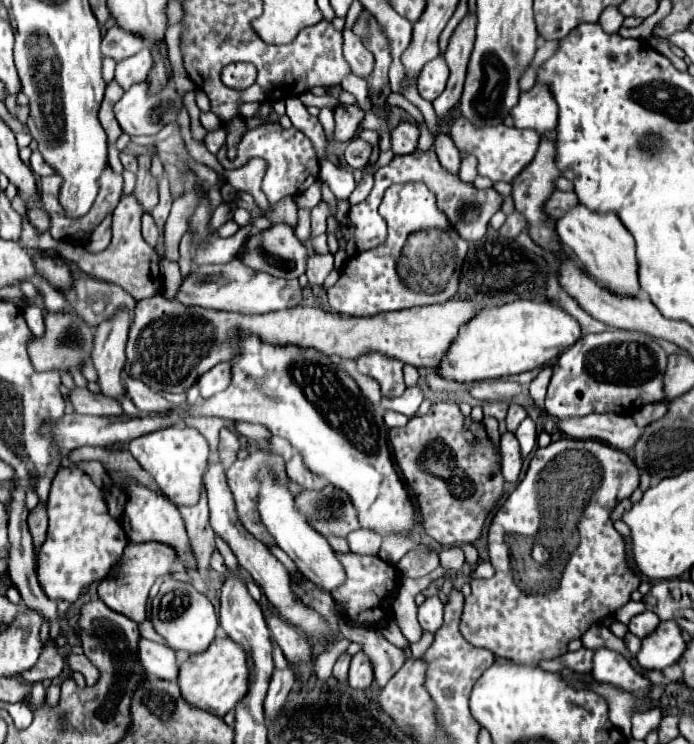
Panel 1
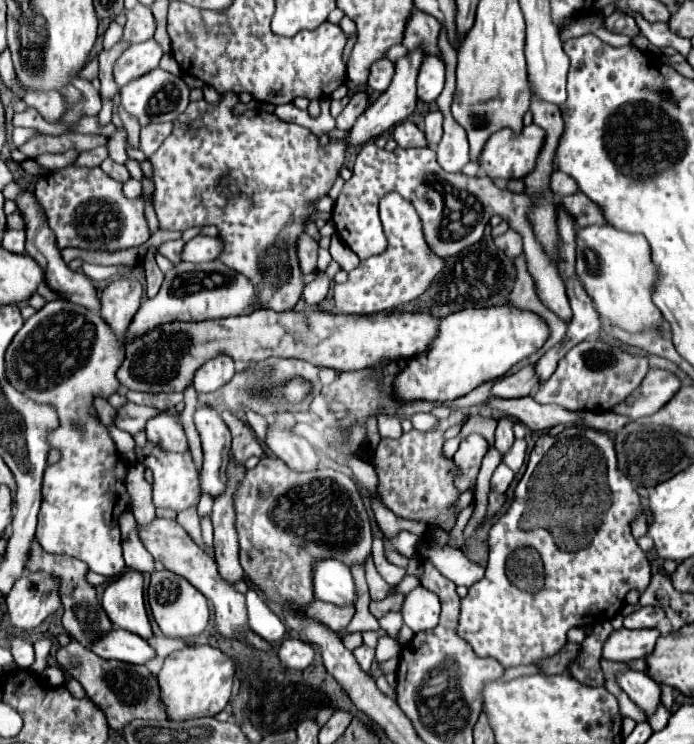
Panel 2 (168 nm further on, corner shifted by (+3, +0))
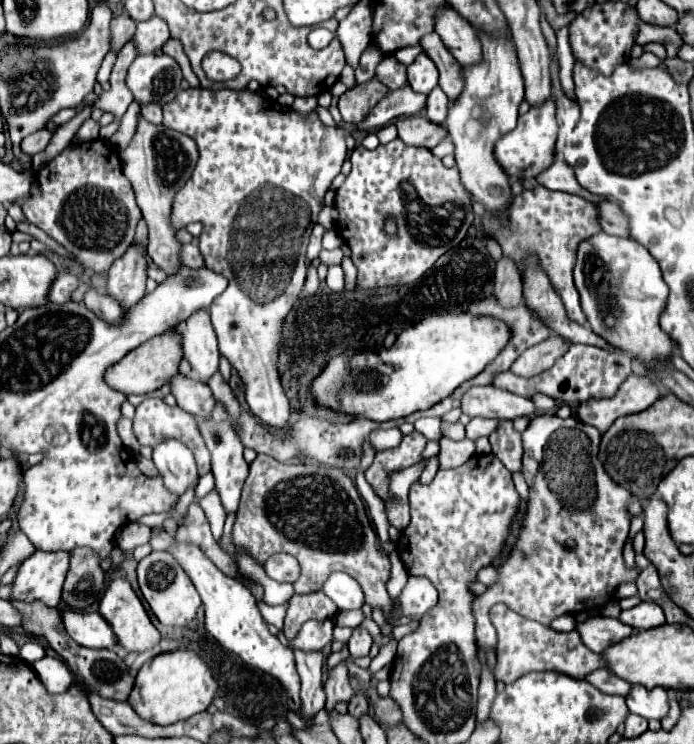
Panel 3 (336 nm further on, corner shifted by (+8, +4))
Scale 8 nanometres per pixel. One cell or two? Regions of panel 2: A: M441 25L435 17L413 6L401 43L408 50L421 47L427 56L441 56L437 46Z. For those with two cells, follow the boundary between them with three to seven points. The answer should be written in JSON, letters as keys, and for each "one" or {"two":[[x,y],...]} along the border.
{"A":"one"}

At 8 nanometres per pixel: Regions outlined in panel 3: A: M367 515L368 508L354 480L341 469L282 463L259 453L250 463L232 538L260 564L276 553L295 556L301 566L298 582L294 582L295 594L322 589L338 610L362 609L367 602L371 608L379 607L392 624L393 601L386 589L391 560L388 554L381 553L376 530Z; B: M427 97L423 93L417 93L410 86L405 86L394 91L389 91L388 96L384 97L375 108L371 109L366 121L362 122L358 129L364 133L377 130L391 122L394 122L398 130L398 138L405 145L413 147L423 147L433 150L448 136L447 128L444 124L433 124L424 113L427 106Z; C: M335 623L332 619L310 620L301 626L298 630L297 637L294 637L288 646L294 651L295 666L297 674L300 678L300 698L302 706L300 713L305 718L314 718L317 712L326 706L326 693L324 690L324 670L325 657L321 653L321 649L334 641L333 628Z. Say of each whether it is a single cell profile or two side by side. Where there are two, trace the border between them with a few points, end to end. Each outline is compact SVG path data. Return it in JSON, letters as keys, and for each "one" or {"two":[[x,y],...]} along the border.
{"A":{"two":[[322,588],[321,585],[333,572],[342,571],[356,582],[366,601]]},"B":{"two":[[423,113],[400,117],[393,121]]},"C":{"two":[[320,650],[303,651],[297,648],[294,651]]}}

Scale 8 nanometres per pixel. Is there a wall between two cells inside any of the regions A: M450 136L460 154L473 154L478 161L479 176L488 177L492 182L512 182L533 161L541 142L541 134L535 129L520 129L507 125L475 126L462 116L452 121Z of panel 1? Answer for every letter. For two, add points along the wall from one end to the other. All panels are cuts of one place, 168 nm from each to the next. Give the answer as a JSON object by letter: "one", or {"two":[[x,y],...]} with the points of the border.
{"A":"one"}

